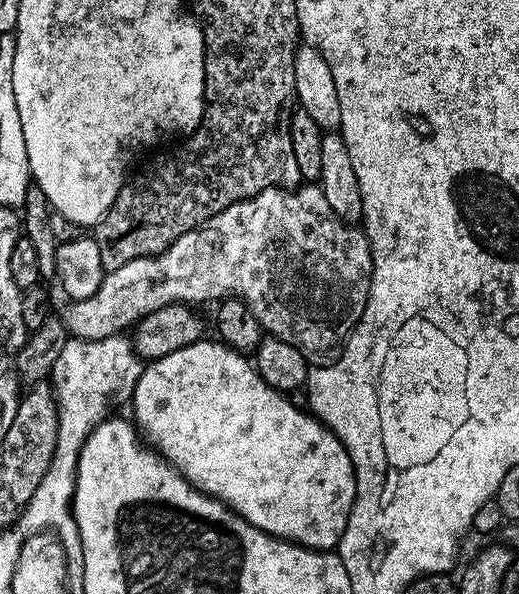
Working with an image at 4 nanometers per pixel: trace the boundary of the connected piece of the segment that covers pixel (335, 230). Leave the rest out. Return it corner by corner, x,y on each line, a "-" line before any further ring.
304,183
295,189
273,187
263,189
261,193
256,193
252,197
242,197
230,207
223,209
221,213
213,215
203,225
195,229
185,229
184,234
178,239
174,239
174,243
167,245
161,253
156,253
153,257
135,257
126,263
122,263
122,267
107,270
98,291
94,291
94,295
89,297
73,300
71,302
72,306
66,311
63,310
62,316
64,325
71,336
79,337
82,340
104,340
107,336
123,334
125,331
131,330
136,322
141,321
146,315
150,315
150,311
158,311
158,307
166,307
177,303
197,303
196,301
213,301
213,303
216,303
233,293
237,298
243,298
245,304
248,305
249,314
256,317
265,334
288,341
308,359
324,356
324,358
327,358
343,346
349,333
358,323
358,319
368,302
371,282
372,252
370,251
368,236
364,234
363,228
359,224
349,223
341,219
334,211
334,207
330,207
330,203
326,203
326,195
320,189
319,184

